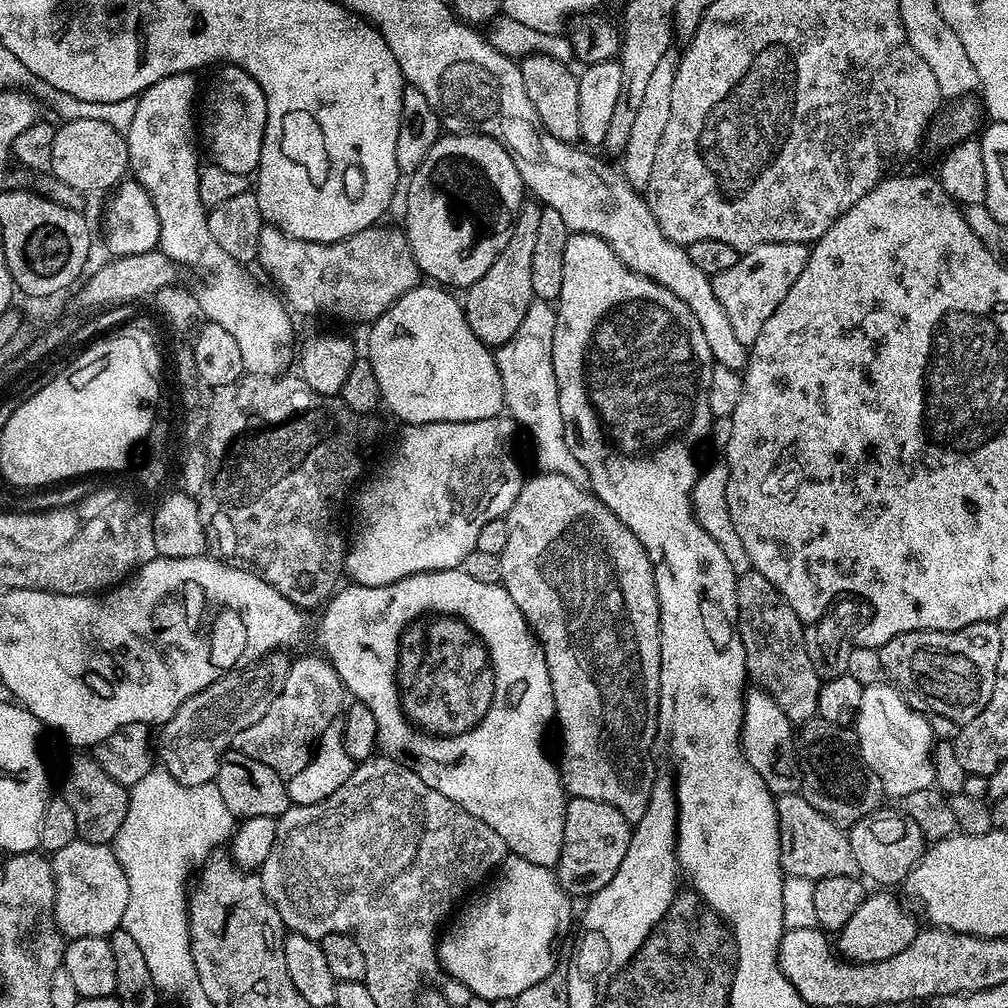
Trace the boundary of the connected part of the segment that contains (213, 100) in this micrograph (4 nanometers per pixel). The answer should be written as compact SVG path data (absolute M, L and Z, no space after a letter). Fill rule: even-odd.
M224 66L212 80L208 93L203 93L204 124L202 120L202 140L212 151L211 159L222 170L251 177L260 166L262 142L266 130L266 98L260 84L252 75L235 66Z

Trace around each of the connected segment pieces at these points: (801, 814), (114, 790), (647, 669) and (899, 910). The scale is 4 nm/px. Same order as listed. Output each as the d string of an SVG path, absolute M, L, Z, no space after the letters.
M800 793L777 797L776 813L779 818L780 864L785 875L805 877L810 881L822 877L859 877L858 860L850 846L845 829L830 822L821 811L805 800Z
M91 755L76 756L64 772L62 799L70 805L74 819L78 822L78 837L91 844L108 844L115 841L118 830L126 818L129 789L114 782L102 766Z
M540 472L536 476L529 475L511 510L506 514L510 526L510 538L506 541L506 550L499 556L502 562L500 575L502 586L514 598L518 610L528 619L528 624L540 642L540 649L546 658L546 670L550 670L550 682L554 694L555 727L560 727L560 740L564 745L560 748L558 767L560 780L564 783L564 791L569 797L590 798L594 802L606 802L622 814L628 823L635 826L642 814L646 814L646 806L650 806L652 787L656 785L656 762L654 759L654 741L656 738L656 714L658 694L660 693L660 603L658 590L654 582L654 570L642 542L631 530L620 521L615 514L600 500L592 495L587 487L575 484L560 472Z
M876 890L873 894L865 895L862 906L858 906L858 910L854 910L854 918L850 918L850 922L846 922L844 929L839 932L838 940L840 940L840 948L838 944L838 952L843 959L857 964L869 964L870 962L882 962L882 958L894 958L894 954L906 950L906 946L910 946L910 942L914 942L918 925L916 920L891 896L891 891Z

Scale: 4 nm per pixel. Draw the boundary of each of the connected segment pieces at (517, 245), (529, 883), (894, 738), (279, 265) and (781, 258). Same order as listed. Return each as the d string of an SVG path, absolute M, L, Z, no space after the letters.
M525 199L514 222L510 239L506 246L502 246L502 254L498 254L490 270L486 270L486 274L482 274L482 278L478 278L478 282L471 284L463 293L466 322L470 330L474 330L475 336L488 347L497 348L509 341L514 336L514 330L518 330L518 326L522 324L522 318L526 318L526 310L530 310L534 302L530 286L530 269L541 218L541 205L535 199Z
M511 854L505 856L486 887L485 892L477 891L459 909L461 912L455 913L456 921L454 916L443 929L438 940L438 953L445 970L457 980L455 983L471 991L473 996L490 1001L511 1000L558 967L559 960L556 959L560 956L560 939L572 924L573 901L560 885L553 869L534 866L534 862L526 862L526 858Z
M891 683L867 685L862 694L862 706L858 710L854 725L857 740L855 743L860 749L860 757L870 766L870 770L874 770L874 774L878 774L885 797L888 798L914 794L914 790L926 790L933 787L936 782L935 766L932 764L934 737L932 738L932 728L928 725L929 717L923 711L915 712L903 698L905 699Z
M265 226L260 235L258 264L280 283L279 291L293 309L296 307L300 312L329 312L340 320L357 320L358 323L367 325L375 322L390 305L400 300L410 289L417 287L422 280L407 231L380 227L373 226L353 236L323 244L299 240L278 227Z
M774 242L763 244L743 253L730 270L722 270L722 274L711 277L712 289L722 302L722 308L734 326L734 338L746 346L751 346L762 334L762 326L766 326L766 318L778 310L782 298L786 298L790 286L798 282L798 274L808 261L810 248L806 244L791 244L790 242Z

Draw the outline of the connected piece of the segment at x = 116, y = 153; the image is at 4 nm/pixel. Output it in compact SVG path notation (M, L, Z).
M70 120L61 123L54 134L51 175L81 194L108 194L129 175L128 142L125 133L106 126L106 122Z

